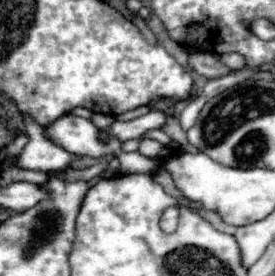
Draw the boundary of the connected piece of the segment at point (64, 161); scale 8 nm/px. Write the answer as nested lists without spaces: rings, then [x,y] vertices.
[[[26,114],[24,124],[26,124],[28,136],[30,136],[30,142],[26,144],[26,148],[20,154],[20,160],[16,164],[18,168],[54,172],[54,170],[70,168],[72,162],[78,158],[78,154],[72,154],[72,152],[68,152],[68,150],[58,148],[56,144],[52,144],[42,134],[42,126],[30,114]]]

